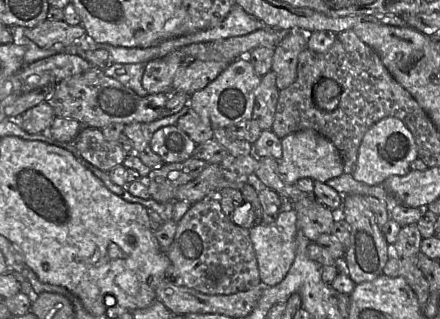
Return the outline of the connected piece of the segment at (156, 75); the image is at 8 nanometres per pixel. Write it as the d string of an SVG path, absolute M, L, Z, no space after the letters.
M168 54L145 63L142 85L149 94L171 94L175 74L183 63L179 55Z

